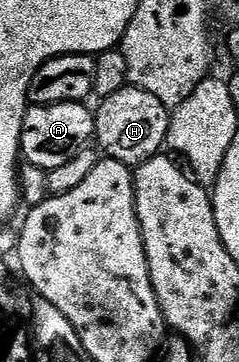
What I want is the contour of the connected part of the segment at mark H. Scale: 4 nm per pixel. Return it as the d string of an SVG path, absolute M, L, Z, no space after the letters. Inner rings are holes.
M127 86L116 90L116 94L101 97L99 104L102 105L94 112L94 140L102 152L106 151L103 153L109 159L137 166L167 147L166 135L172 112L160 102L160 98L156 98L156 94L148 94L148 90L140 86Z

